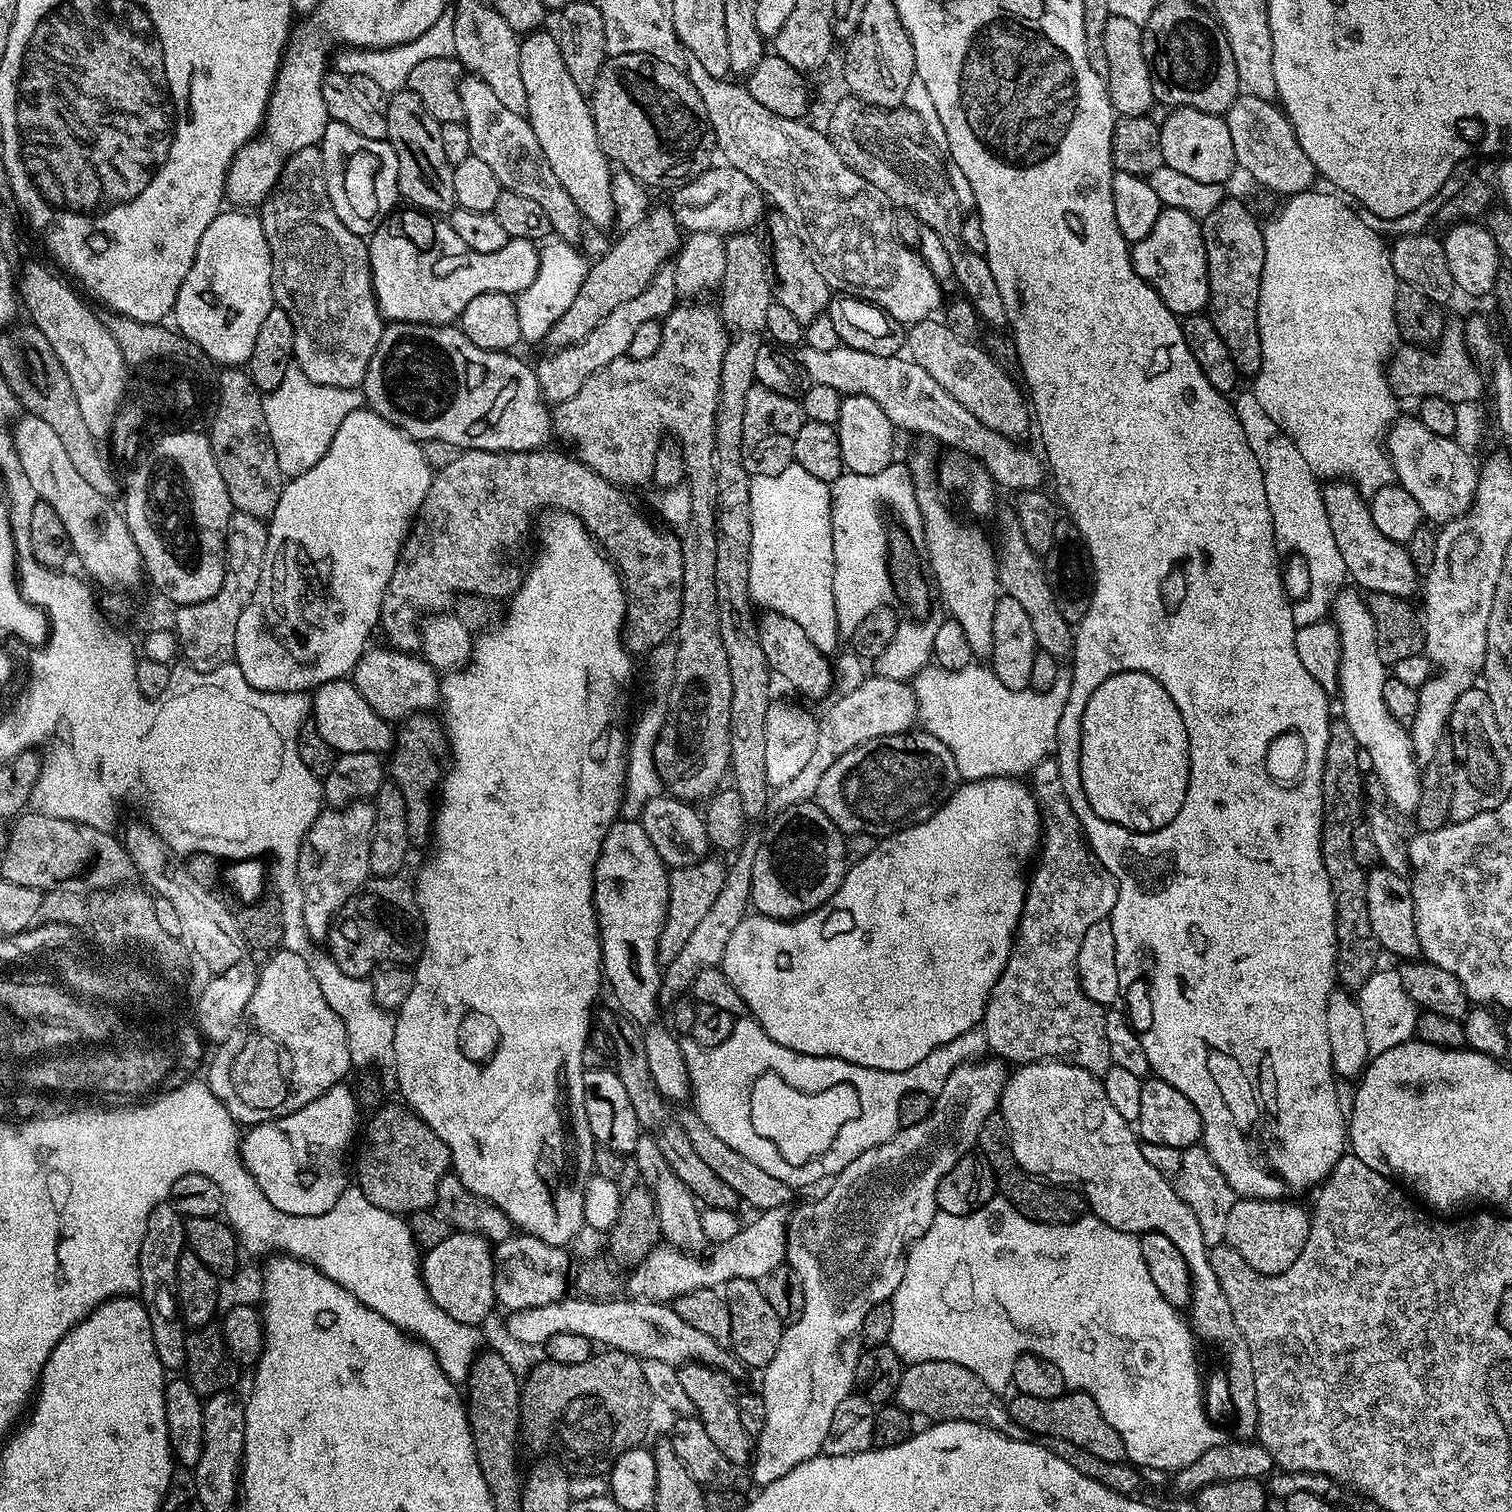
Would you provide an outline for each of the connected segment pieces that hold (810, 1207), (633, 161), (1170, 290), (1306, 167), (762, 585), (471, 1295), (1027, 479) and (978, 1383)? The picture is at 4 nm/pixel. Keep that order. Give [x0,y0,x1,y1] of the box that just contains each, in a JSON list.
[[750,1059,1009,1486],[590,54,709,189],[1131,207,1208,318],[1224,92,1318,196],[750,463,837,642],[420,1230,497,1326],[798,346,1046,489],[894,1360,1017,1434]]

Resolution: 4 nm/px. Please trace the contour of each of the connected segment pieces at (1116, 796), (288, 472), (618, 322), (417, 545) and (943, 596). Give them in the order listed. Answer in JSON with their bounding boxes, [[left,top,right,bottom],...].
[[1080,672,1189,832],[264,368,362,477],[534,263,677,406],[379,448,684,654],[906,438,998,657]]

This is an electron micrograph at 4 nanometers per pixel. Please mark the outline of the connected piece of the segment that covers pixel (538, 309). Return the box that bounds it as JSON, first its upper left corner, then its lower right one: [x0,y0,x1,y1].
[515,238,590,341]

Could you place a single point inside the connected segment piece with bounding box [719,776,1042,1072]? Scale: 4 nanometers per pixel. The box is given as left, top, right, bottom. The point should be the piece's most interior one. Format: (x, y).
(901, 959)

